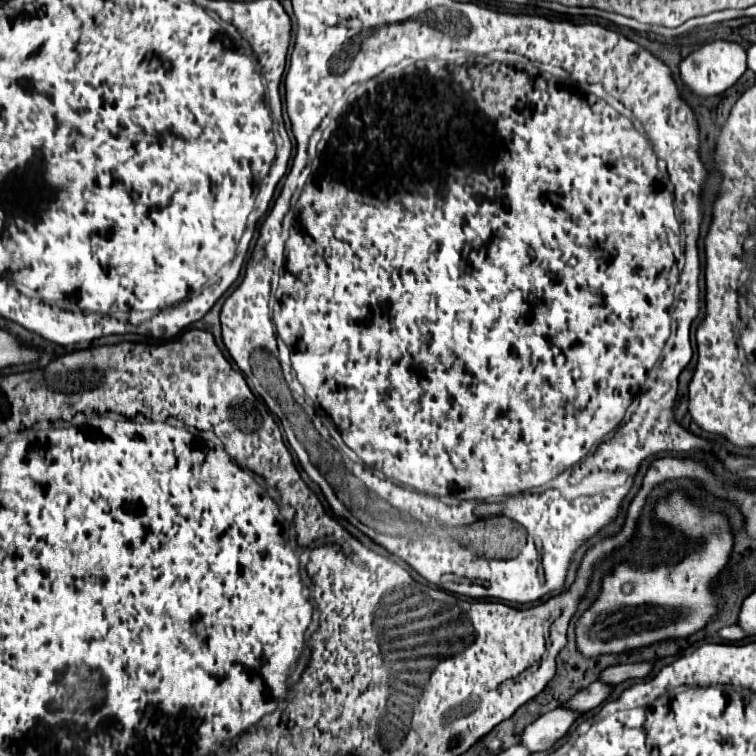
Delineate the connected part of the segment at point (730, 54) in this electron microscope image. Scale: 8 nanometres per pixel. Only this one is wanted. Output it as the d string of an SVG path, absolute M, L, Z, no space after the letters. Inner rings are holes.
M713 41L703 45L701 49L693 51L687 59L681 61L681 79L689 89L697 95L719 95L725 89L733 87L737 79L745 73L747 69L747 53L739 43L733 41Z

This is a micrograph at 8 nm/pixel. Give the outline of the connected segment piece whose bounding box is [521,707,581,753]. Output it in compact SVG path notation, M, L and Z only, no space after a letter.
M557 707L545 715L541 715L535 723L527 725L521 743L533 751L547 751L551 749L561 737L567 735L571 725L581 717L579 711L571 711L567 707Z

